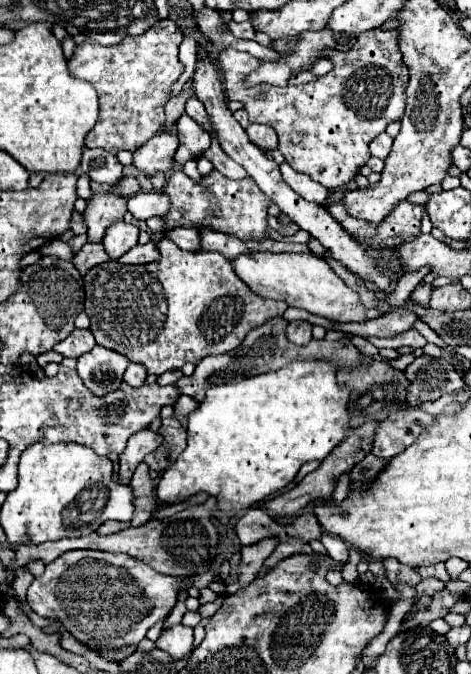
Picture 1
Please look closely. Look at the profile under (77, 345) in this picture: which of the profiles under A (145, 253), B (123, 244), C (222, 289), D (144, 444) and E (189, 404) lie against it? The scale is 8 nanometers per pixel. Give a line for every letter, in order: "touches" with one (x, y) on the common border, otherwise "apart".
A: apart
B: apart
C: touches (93, 336)
D: apart
E: apart

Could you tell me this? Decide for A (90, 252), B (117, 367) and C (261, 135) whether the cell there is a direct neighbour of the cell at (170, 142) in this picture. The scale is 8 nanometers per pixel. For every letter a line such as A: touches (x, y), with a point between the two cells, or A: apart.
A: apart
B: apart
C: apart

